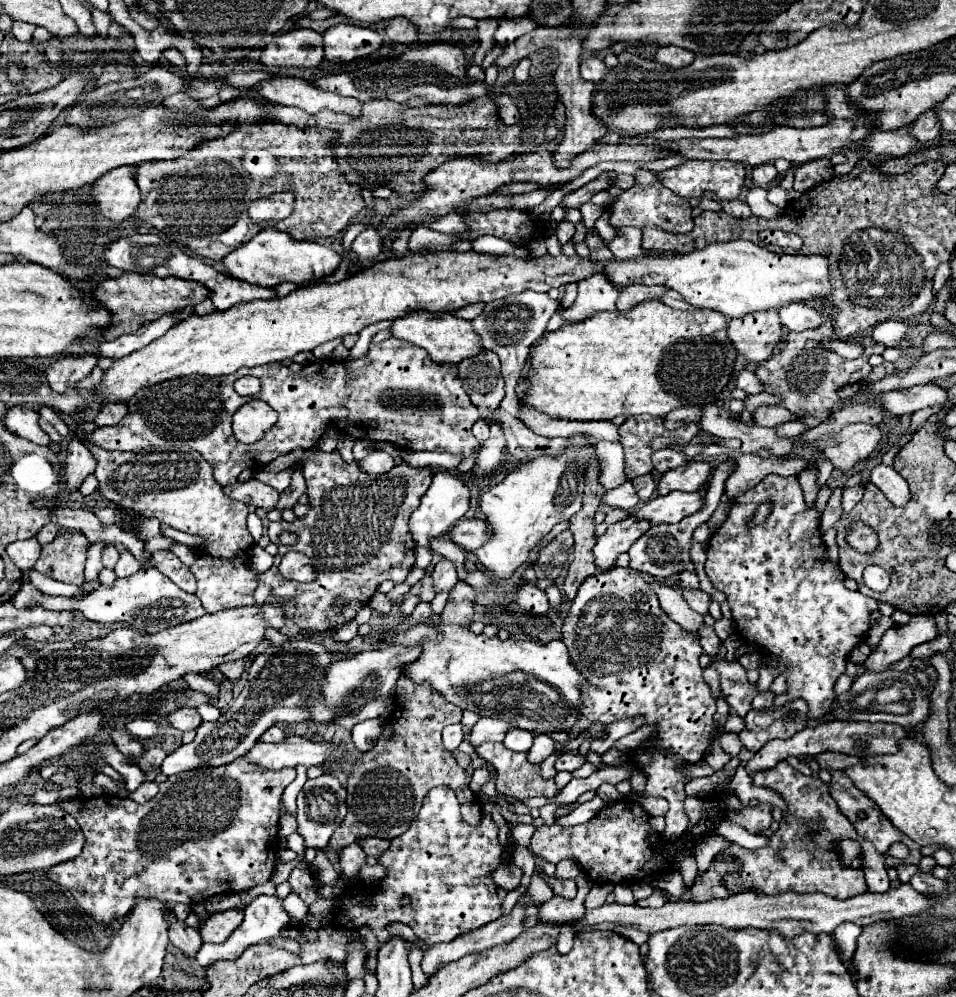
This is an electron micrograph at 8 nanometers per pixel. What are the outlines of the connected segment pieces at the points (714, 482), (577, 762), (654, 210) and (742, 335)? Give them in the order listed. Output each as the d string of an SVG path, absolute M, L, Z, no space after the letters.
M722 462L722 464L716 468L716 472L714 472L714 476L712 476L712 480L710 480L710 488L708 488L705 496L704 508L702 508L700 512L696 512L696 514L692 514L692 516L688 516L688 518L676 522L676 524L658 524L658 526L652 526L644 536L640 536L640 538L634 542L634 546L628 550L630 568L640 570L640 572L648 572L648 574L652 574L654 578L660 578L660 580L670 578L670 576L682 572L684 566L690 562L692 532L694 532L694 528L696 528L698 524L706 522L716 510L718 506L718 496L724 494L724 482L726 482L730 470L732 470L732 462Z
M562 754L556 760L556 770L566 770L566 772L574 772L576 768L580 768L586 762L586 758L582 754Z
M638 170L634 174L636 184L628 190L624 190L610 206L610 224L614 228L624 228L624 226L634 226L634 228L646 228L646 226L656 226L666 232L690 232L694 228L694 220L690 216L690 202L682 196L676 196L672 190L668 190L660 178L656 178L658 172L654 170Z
M776 310L752 312L744 318L728 322L728 338L740 356L748 362L768 360L776 344L782 340L782 324Z

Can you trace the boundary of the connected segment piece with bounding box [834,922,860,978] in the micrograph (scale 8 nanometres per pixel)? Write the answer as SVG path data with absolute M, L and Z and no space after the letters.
M844 922L840 924L836 930L834 930L834 938L838 940L838 946L840 946L840 958L842 958L842 964L846 966L846 970L850 972L850 976L854 978L856 974L852 972L852 954L856 950L856 938L860 936L860 926L856 926L854 922Z

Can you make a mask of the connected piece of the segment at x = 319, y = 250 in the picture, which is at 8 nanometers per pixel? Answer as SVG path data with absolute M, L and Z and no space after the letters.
M268 226L260 230L242 248L234 248L230 254L226 254L222 258L222 264L230 272L230 276L238 280L248 280L252 284L262 286L278 286L282 282L302 284L308 282L310 278L322 278L326 274L332 274L340 264L340 254L318 242L288 238L286 232Z

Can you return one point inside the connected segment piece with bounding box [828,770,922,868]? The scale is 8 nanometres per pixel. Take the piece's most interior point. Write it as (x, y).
(872, 825)

